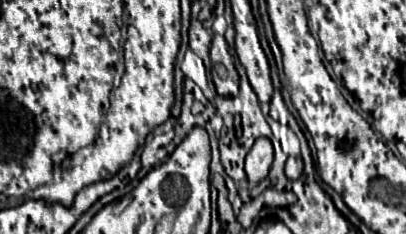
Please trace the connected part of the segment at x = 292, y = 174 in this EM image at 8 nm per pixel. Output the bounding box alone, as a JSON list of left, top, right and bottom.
[285,156,303,180]

